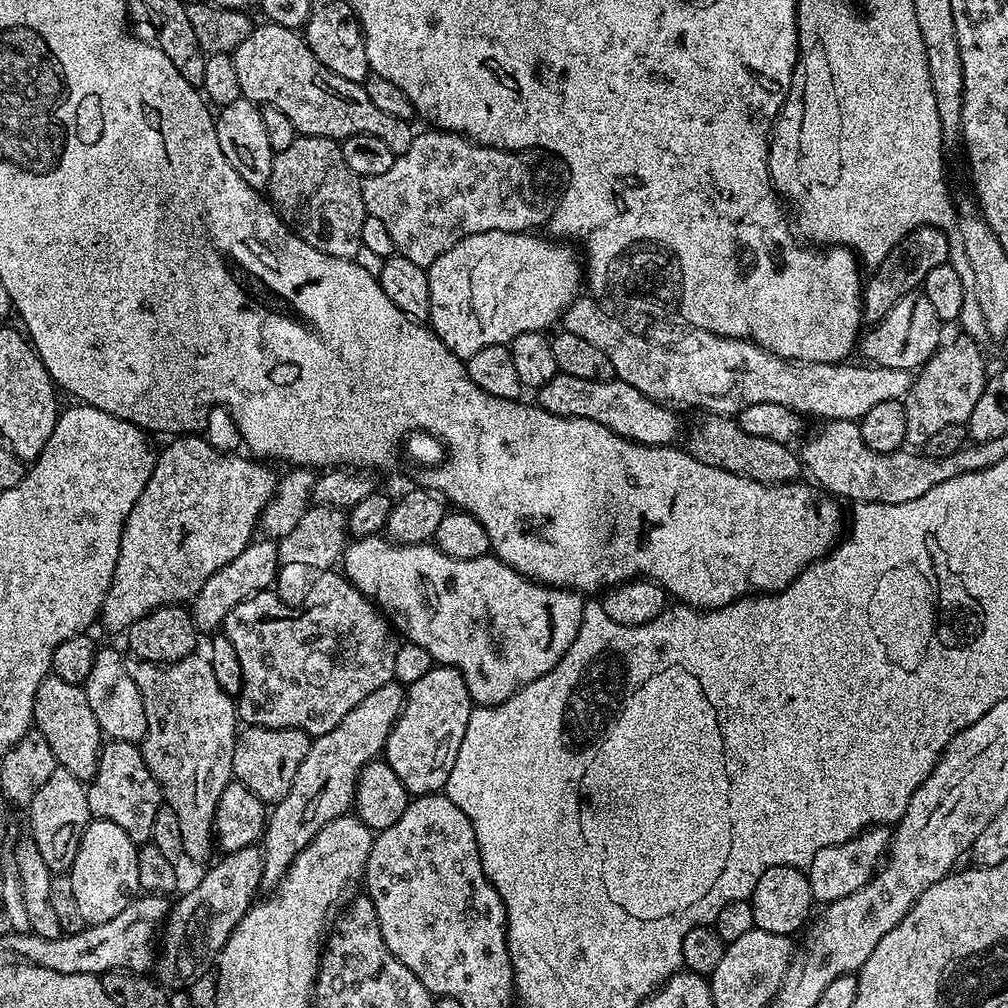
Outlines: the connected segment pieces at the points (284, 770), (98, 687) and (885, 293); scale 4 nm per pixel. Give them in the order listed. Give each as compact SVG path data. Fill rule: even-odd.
M245 727L236 737L232 775L251 792L258 794L265 805L271 806L290 794L294 774L298 774L298 766L302 766L302 758L306 758L309 743L310 737L297 728Z
M97 647L94 667L90 676L82 685L86 694L86 702L90 702L90 710L94 710L94 718L98 718L101 733L108 740L130 742L139 745L146 734L146 706L142 706L142 694L138 686L134 686L134 678L130 678L128 664L120 661L120 652L116 648Z
M915 228L910 234L900 236L894 250L882 258L877 268L871 269L872 276L863 281L860 293L862 316L869 325L875 326L886 318L894 306L898 306L900 299L906 294L917 291L923 285L926 274L934 270L934 266L949 263L947 231L938 228Z

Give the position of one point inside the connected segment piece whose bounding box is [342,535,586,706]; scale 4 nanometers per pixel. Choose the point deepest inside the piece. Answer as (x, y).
(501, 630)

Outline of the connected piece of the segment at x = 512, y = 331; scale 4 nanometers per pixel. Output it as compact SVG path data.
M502 230L470 234L426 269L430 282L427 323L461 360L467 362L486 346L511 345L518 334L548 330L581 295L582 260L578 252L576 257L575 247L536 235L540 234Z

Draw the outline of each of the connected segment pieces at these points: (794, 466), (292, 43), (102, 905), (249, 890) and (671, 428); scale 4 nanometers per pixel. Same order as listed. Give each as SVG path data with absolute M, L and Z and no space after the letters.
M708 414L703 418L701 424L693 426L686 443L686 450L698 462L745 476L759 484L790 484L801 479L799 455L789 445L770 442L770 438L754 438L754 434L746 434L731 416Z
M257 23L246 42L238 45L231 57L234 71L238 73L241 97L261 106L278 106L278 110L294 122L299 135L321 136L339 142L354 134L374 134L374 138L382 138L382 142L390 146L396 157L410 150L413 125L407 120L382 114L382 110L370 102L363 84L350 82L350 78L342 78L334 74L334 70L326 70L326 66L314 58L297 29Z
M95 818L89 820L82 834L82 842L78 842L78 854L74 857L74 866L71 872L67 873L70 886L74 886L74 898L78 901L78 911L82 913L85 925L110 922L110 918L122 914L122 910L126 910L126 906L130 906L130 902L136 899L141 891L138 882L137 847L138 845L125 832L114 826L114 822Z
M256 846L221 855L221 860L201 878L200 885L190 889L177 904L171 905L162 928L163 935L193 936L193 940L172 940L162 948L154 965L161 985L172 990L184 990L189 987L187 984L202 979L207 972L209 975L230 934L252 907L252 895L261 891L263 857L263 851Z
M557 372L550 382L546 382L535 393L535 403L555 416L566 418L586 418L590 422L598 422L598 426L606 426L614 434L636 444L677 443L676 435L680 432L680 420L667 403L651 400L642 390L634 390L630 382L619 378L611 380L587 380L574 378L565 372Z

